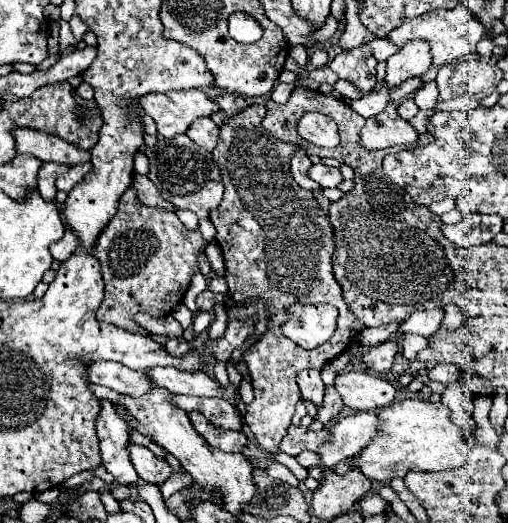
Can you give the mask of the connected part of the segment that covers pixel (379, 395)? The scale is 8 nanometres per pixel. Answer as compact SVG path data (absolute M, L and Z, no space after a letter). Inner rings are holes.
M354 370L340 372L334 386L340 392L346 406L362 412L376 412L388 406L394 400L396 392L388 380Z

